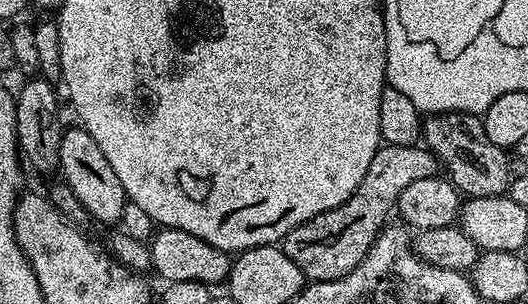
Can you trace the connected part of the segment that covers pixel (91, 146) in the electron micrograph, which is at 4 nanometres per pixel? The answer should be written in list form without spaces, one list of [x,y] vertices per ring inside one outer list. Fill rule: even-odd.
[[[67,127],[63,131],[57,171],[62,172],[61,179],[72,188],[91,221],[99,220],[102,224],[110,224],[109,226],[117,225],[121,221],[122,211],[128,203],[126,191],[124,186],[120,186],[120,178],[116,178],[112,166],[108,163],[108,158],[104,158],[100,146],[96,146],[96,138],[92,138],[92,134],[88,134],[86,128]]]

